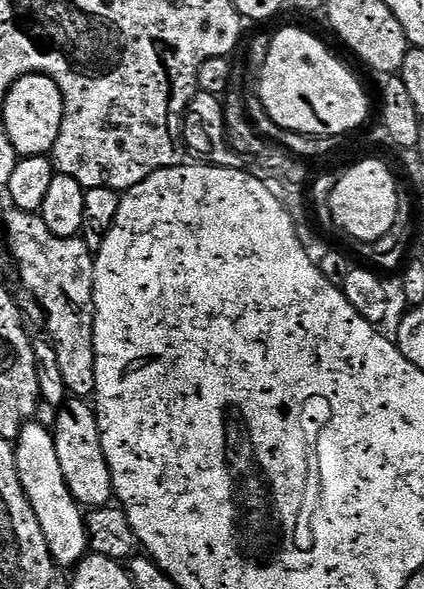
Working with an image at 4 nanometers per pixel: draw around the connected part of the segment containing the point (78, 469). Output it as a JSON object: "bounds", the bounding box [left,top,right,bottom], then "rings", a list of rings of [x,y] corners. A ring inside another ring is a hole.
{"bounds":[52,398,114,509],"rings":[[[70,398],[65,406],[58,410],[52,433],[55,453],[59,453],[59,466],[63,469],[67,489],[71,489],[74,499],[85,509],[106,506],[114,498],[113,482],[107,457],[103,453],[96,410],[84,399]]]}

